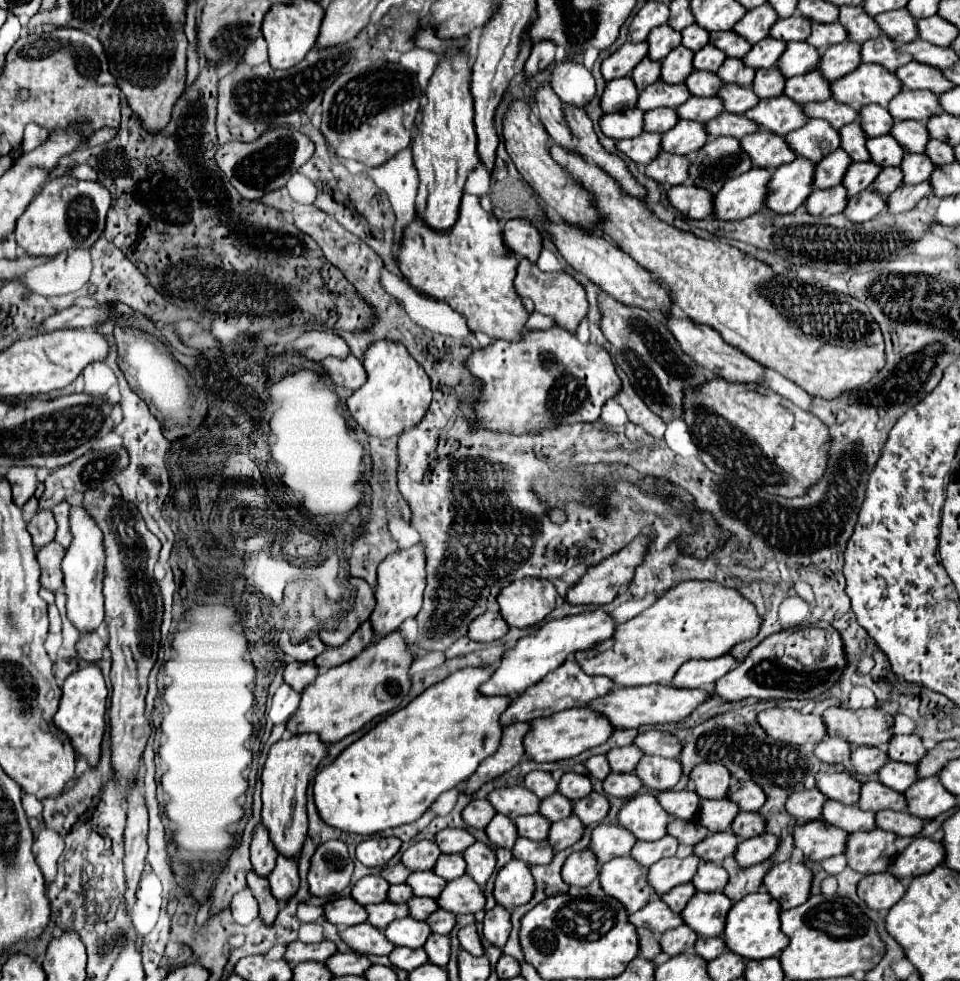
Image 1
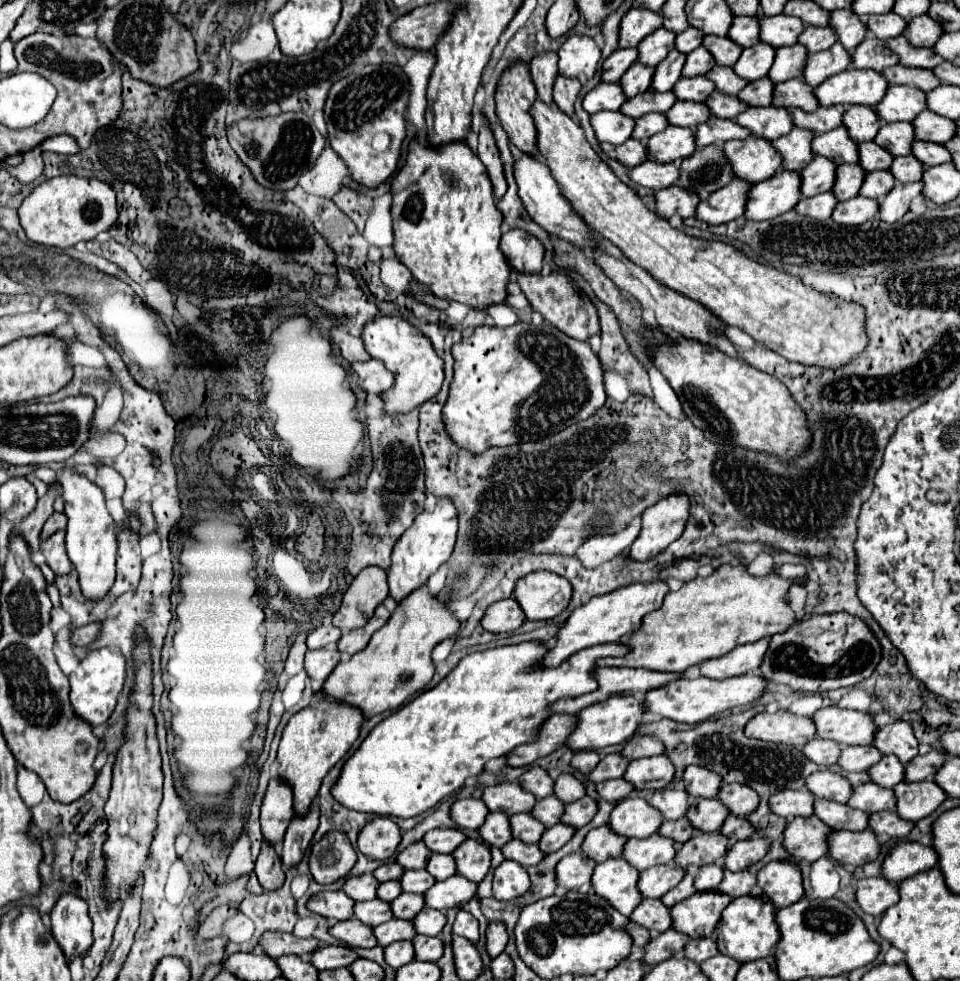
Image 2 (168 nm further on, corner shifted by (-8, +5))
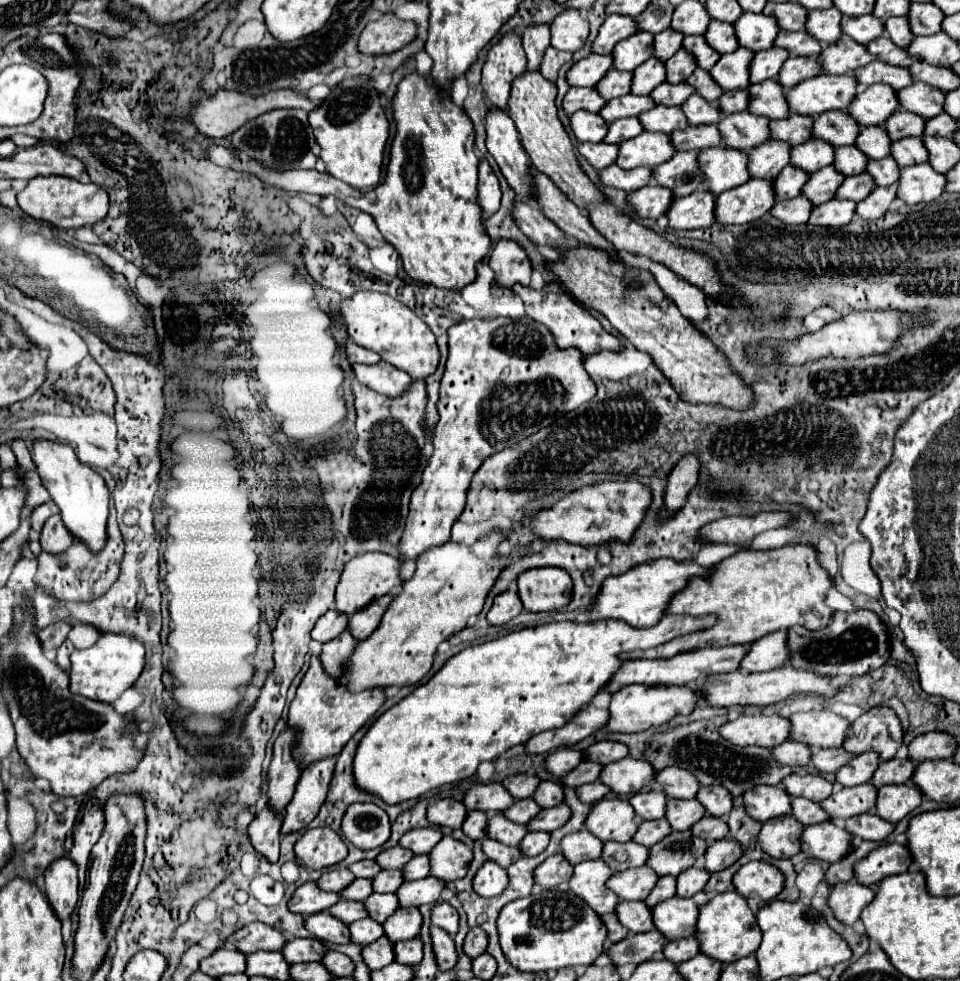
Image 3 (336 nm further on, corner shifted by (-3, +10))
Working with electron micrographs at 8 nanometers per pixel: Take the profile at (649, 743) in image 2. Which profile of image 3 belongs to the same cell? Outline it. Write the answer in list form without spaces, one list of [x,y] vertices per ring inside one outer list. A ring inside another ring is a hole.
[[[599,741],[599,743],[591,745],[585,751],[585,757],[589,761],[597,761],[597,763],[603,763],[603,765],[619,761],[619,759],[623,759],[627,755],[629,755],[629,747],[619,743],[619,741]]]

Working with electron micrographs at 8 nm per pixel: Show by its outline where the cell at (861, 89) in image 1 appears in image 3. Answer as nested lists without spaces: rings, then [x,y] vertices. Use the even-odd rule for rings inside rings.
[[[817,75],[793,87],[789,97],[791,111],[799,115],[821,115],[831,109],[847,109],[857,95],[857,79],[853,75]]]

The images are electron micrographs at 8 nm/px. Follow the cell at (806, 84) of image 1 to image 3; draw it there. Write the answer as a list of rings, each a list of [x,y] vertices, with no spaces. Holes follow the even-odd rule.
[[[767,79],[765,83],[751,85],[749,93],[751,93],[751,103],[749,103],[751,113],[765,115],[769,119],[785,119],[789,115],[787,95],[779,81]]]

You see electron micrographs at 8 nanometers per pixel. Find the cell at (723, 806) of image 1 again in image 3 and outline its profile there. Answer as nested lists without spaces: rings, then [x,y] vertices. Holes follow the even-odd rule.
[[[667,799],[667,821],[671,823],[673,831],[687,831],[699,819],[707,815],[705,807],[697,799]]]

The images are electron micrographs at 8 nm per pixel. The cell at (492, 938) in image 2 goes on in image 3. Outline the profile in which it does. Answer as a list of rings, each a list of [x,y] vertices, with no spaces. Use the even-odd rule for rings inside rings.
[[[473,927],[465,937],[465,947],[463,949],[471,959],[475,959],[475,957],[479,957],[487,951],[487,943],[489,943],[487,933],[481,927]]]

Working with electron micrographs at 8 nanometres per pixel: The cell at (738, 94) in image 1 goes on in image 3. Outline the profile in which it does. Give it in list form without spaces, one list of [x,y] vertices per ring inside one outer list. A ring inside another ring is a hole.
[[[693,93],[683,105],[681,109],[685,111],[689,125],[713,125],[719,123],[721,119],[721,109],[717,105],[711,105],[707,99],[701,99],[701,95]]]

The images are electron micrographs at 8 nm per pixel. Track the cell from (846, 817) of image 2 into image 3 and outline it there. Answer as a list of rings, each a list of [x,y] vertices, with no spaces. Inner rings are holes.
[[[803,797],[793,799],[793,817],[799,819],[803,825],[815,825],[815,823],[831,821],[831,817],[823,811],[823,807],[819,803],[803,799]]]

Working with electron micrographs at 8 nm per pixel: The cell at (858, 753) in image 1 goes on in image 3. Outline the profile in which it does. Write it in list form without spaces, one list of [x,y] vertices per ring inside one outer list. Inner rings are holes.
[[[833,747],[833,749],[819,749],[813,753],[811,761],[821,773],[837,773],[845,763],[849,763],[855,755],[845,751],[843,747]]]

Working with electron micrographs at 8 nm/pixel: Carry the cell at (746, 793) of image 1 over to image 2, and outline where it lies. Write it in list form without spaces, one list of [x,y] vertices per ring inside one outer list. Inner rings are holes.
[[[722,784],[718,792],[718,800],[726,804],[730,814],[748,816],[758,806],[758,794],[744,784]]]

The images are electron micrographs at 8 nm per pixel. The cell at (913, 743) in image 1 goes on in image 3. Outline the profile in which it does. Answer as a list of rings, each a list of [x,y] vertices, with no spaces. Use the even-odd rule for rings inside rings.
[[[875,707],[875,709],[869,709],[865,715],[861,715],[861,719],[857,719],[851,725],[849,737],[843,743],[843,747],[847,751],[855,753],[855,755],[865,753],[865,751],[875,751],[875,753],[881,755],[881,761],[893,759],[895,753],[897,753],[897,749],[901,745],[903,745],[903,727],[901,727],[901,721],[899,721],[897,713],[891,707]]]

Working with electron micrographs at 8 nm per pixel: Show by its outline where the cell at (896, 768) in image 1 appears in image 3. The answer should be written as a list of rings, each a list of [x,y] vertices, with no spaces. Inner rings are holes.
[[[861,753],[851,763],[841,767],[837,771],[837,783],[843,787],[853,787],[861,783],[869,783],[873,779],[873,773],[877,771],[881,759],[877,753]]]

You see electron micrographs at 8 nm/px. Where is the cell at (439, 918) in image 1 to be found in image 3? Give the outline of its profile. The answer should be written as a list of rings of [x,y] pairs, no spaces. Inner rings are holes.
[[[401,907],[383,923],[385,935],[393,943],[417,937],[421,931],[421,925],[423,925],[423,915],[419,913],[417,907]]]

